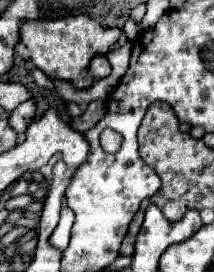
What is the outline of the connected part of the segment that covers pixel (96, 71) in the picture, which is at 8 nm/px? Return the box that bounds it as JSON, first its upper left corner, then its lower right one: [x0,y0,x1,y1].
[89,54,111,82]

